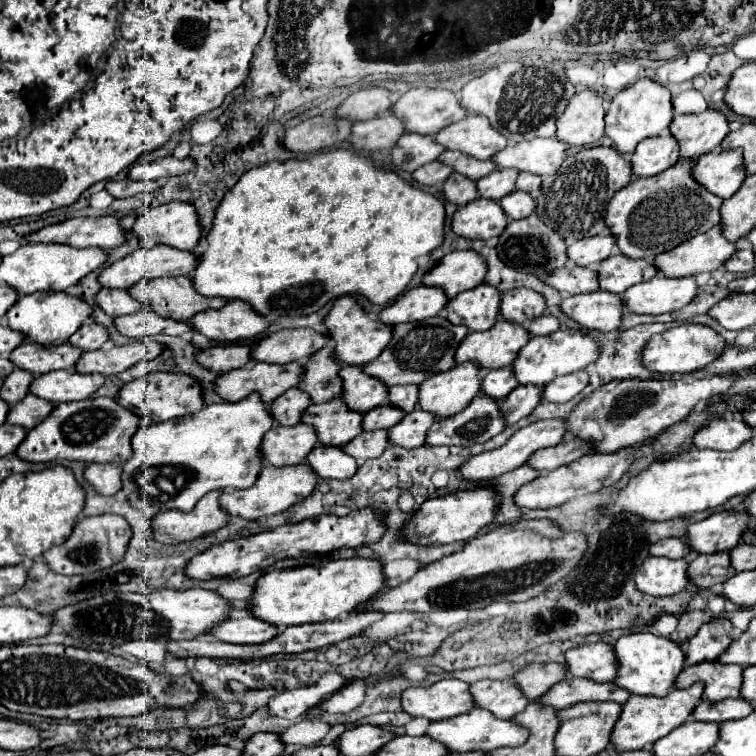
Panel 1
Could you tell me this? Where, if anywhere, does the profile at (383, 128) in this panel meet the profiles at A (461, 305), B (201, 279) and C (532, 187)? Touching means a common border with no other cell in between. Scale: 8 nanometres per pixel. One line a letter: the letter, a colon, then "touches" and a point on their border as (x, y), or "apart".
A: apart
B: touches (361, 151)
C: apart

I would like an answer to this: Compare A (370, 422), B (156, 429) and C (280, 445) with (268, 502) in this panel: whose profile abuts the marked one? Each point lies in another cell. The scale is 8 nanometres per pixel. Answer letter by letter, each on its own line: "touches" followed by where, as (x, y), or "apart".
A: apart
B: touches (248, 486)
C: touches (284, 464)

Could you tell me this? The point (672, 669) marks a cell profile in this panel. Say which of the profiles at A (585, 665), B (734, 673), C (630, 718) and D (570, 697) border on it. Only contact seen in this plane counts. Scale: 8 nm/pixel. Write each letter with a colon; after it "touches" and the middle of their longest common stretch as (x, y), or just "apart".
A: touches (617, 662)
B: touches (679, 675)
C: touches (654, 695)
D: touches (623, 688)

